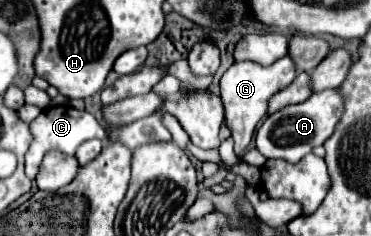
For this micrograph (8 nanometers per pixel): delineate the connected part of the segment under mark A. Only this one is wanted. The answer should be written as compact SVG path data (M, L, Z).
M336 89L312 93L312 97L306 103L288 105L266 117L266 121L256 131L256 149L268 159L286 159L290 163L296 163L334 133L334 127L342 119L342 113L344 101Z

